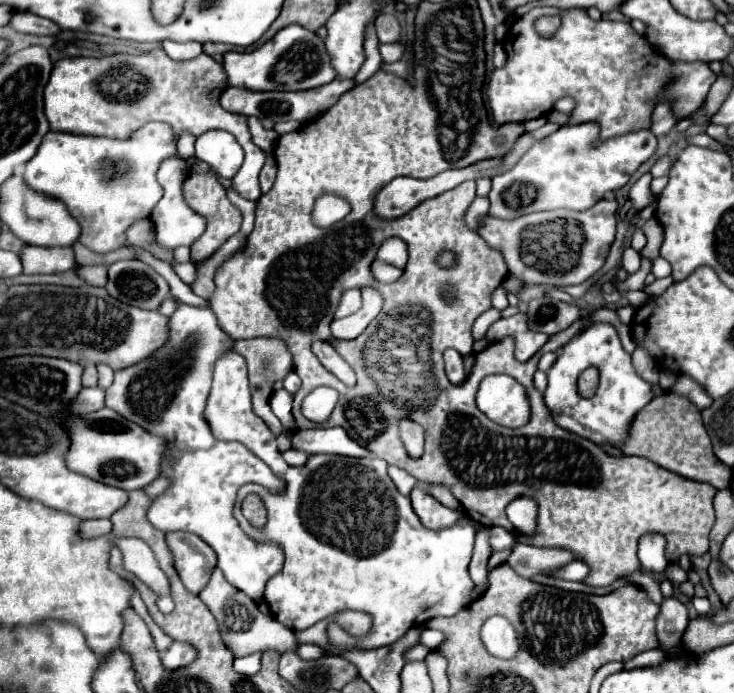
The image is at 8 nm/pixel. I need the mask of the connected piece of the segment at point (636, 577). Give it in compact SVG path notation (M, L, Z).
M636 570L636 572L628 574L628 576L624 576L624 580L630 582L630 584L636 584L636 586L640 586L640 588L644 588L644 592L648 594L648 598L657 605L661 605L663 595L660 586L658 586L658 582L656 582L652 576L648 576L648 574Z

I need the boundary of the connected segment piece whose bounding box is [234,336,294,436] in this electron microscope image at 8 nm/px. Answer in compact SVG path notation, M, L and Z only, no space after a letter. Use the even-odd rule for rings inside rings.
M260 336L260 338L254 338L254 340L238 340L238 342L234 342L234 352L238 352L240 356L246 358L248 374L250 374L250 390L252 390L252 408L254 408L254 412L266 422L266 426L272 430L272 434L278 436L284 428L282 428L280 420L272 414L272 410L268 406L268 398L272 394L274 383L283 380L294 368L292 354L290 354L288 346L284 346L284 342L280 342L280 338Z

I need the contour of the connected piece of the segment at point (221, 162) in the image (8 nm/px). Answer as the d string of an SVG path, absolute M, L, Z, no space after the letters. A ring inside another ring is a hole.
M210 130L196 140L196 158L208 163L222 178L234 178L242 166L244 150L224 130Z

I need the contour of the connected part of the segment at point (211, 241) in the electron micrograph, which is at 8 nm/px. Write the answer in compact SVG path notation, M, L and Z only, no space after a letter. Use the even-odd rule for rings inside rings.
M190 172L190 176L184 180L182 184L182 192L184 192L184 200L186 204L202 214L206 220L208 220L208 228L206 232L198 238L198 242L192 244L192 252L190 252L190 260L196 264L204 258L210 258L210 254L214 254L232 234L236 234L240 230L240 222L242 222L242 214L236 210L236 206L232 206L232 202L228 200L226 196L226 190L224 186L220 184L218 180L218 174L216 172L204 172L204 174L198 174L198 172Z

